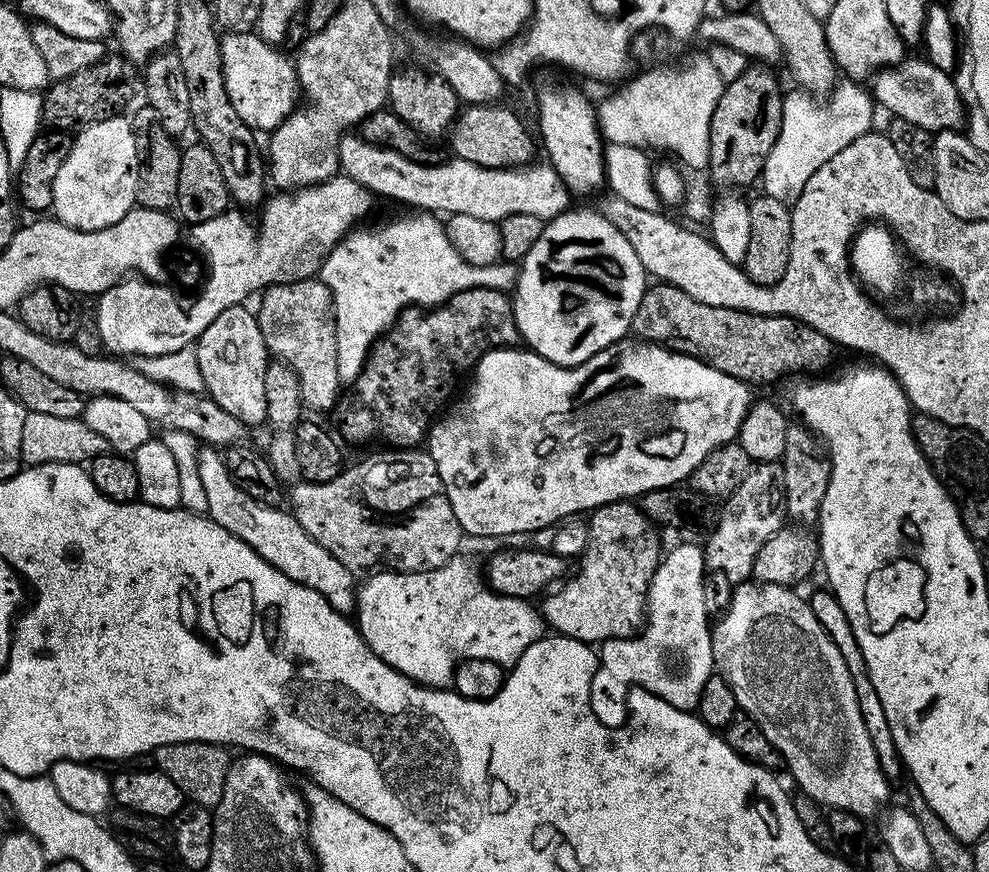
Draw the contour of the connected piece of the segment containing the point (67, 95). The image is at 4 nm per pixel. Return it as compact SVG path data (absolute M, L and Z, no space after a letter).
M105 55L94 66L86 66L86 70L78 70L70 78L55 81L43 93L42 120L49 129L72 134L125 111L132 91L138 88L138 68L125 60L123 55L115 55Z

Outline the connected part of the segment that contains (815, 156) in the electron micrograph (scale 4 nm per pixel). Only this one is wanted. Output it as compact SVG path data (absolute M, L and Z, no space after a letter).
M840 82L832 89L825 104L815 104L813 97L803 90L789 91L784 98L782 126L774 142L774 150L764 163L762 173L763 195L778 198L784 204L792 205L802 194L802 186L810 182L810 174L818 166L830 162L838 150L843 150L854 138L866 134L873 127L872 108L874 100L863 92L856 82Z

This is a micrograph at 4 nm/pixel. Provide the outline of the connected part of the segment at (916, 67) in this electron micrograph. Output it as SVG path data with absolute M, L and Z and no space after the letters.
M905 58L900 63L893 64L891 68L880 69L874 77L874 83L876 83L875 103L879 107L881 104L886 111L892 112L888 114L893 117L906 118L906 122L914 122L914 126L922 126L922 130L933 134L959 129L966 120L966 104L965 101L960 101L960 92L956 89L955 82L952 81L953 77L938 66L934 66L927 58L919 59Z

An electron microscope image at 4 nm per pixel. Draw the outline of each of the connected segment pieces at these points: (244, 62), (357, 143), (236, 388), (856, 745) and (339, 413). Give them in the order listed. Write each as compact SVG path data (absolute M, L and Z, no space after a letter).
M225 31L220 36L220 50L226 94L230 94L234 110L238 110L238 118L242 118L242 122L253 130L272 133L298 107L295 63L289 57L287 60L279 47L268 44L255 31Z
M345 134L340 137L340 166L343 175L349 176L369 192L398 200L402 204L410 204L414 207L411 209L423 210L428 214L470 214L470 218L482 218L486 222L499 222L510 218L510 214L534 214L547 222L570 208L570 189L547 162L534 162L519 168L487 168L459 158L449 159L442 164L419 164L410 162L410 158L402 158L402 154L394 154L394 150L368 144L358 134Z
M235 304L222 310L222 314L218 314L218 318L206 326L194 345L194 351L207 395L218 402L226 414L234 414L234 418L244 424L263 425L268 419L264 379L270 353L264 344L264 335L256 321L255 311L244 304Z
M759 582L737 584L733 592L736 593L732 596L732 605L725 610L724 617L717 624L715 621L711 625L711 630L712 658L715 667L718 669L719 675L723 676L726 683L734 690L737 705L747 712L750 718L754 718L754 722L758 722L762 734L766 734L768 741L780 751L787 771L792 771L792 776L796 779L797 785L795 787L799 791L806 793L810 798L814 798L828 810L841 808L842 810L850 810L855 816L865 818L871 818L876 811L879 813L889 803L887 800L890 782L882 774L878 756L874 754L874 742L870 742L870 734L866 734L866 722L862 722L862 710L858 710L858 694L854 690L850 670L846 670L846 662L842 662L842 654L838 654L838 646L834 646L830 634L826 634L826 630L822 630L818 618L814 618L814 610L810 610L807 599L803 595L800 597L796 593L799 591L792 588Z
M471 288L454 294L445 304L434 308L425 310L413 306L404 309L397 316L395 324L373 344L364 369L356 380L351 381L352 393L348 400L341 399L336 404L334 414L340 419L339 435L344 435L348 440L372 440L375 436L381 436L392 443L389 445L400 450L412 450L423 445L434 417L449 403L447 400L456 388L456 376L467 377L488 349L510 348L520 343L520 331L512 313L508 292L493 288Z

